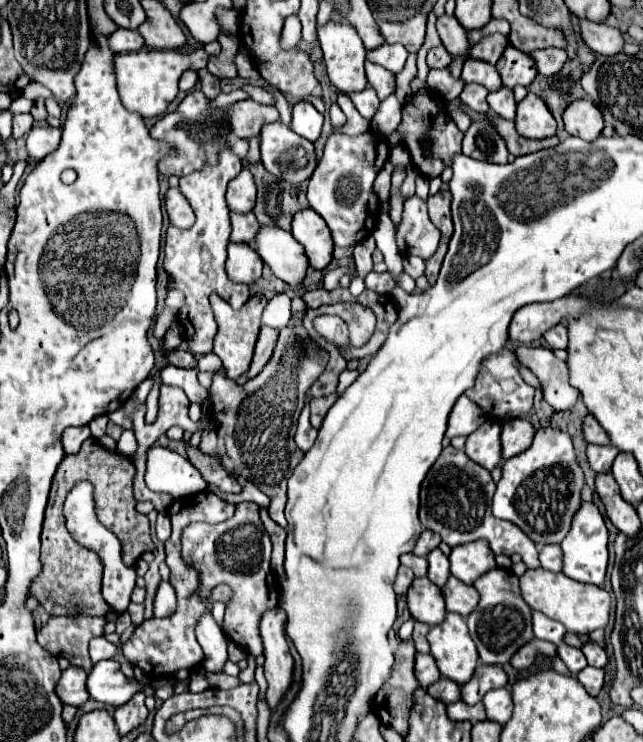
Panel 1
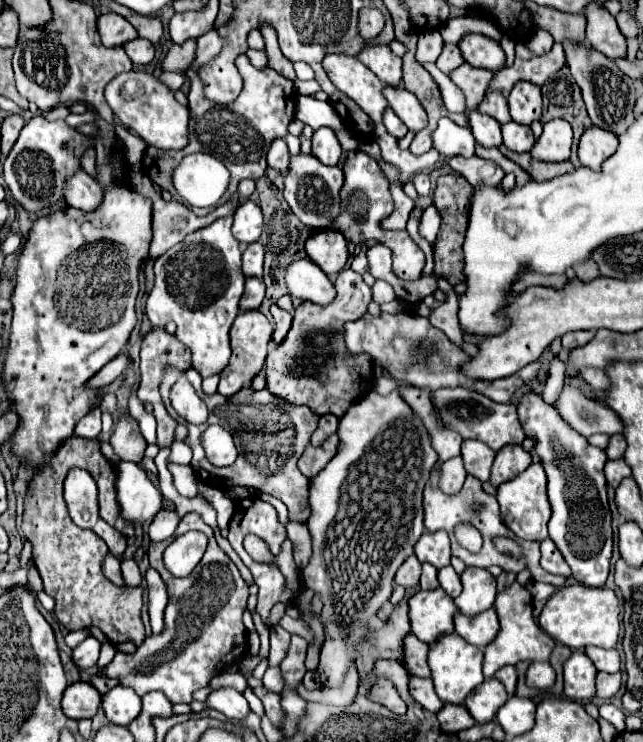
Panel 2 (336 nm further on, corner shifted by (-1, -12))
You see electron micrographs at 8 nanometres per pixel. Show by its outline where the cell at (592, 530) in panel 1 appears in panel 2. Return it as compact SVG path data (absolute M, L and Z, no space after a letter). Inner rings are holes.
M525 394L517 404L517 412L525 434L535 440L535 452L541 456L541 464L547 472L547 494L553 510L549 520L549 538L563 554L579 584L605 586L613 544L607 482L603 476L603 466L607 462L605 450L587 444L587 440L577 434L555 408L545 404L539 394Z

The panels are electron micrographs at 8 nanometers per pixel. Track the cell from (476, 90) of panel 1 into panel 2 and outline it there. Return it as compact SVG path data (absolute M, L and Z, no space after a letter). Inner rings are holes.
M475 110L475 112L469 112L469 124L471 124L471 132L475 140L481 146L487 146L487 148L501 146L501 128L497 120Z

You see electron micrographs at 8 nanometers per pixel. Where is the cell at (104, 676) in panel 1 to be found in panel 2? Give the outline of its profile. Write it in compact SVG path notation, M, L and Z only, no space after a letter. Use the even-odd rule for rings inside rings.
M115 686L107 694L103 694L103 710L109 722L127 726L141 712L141 698L127 686Z

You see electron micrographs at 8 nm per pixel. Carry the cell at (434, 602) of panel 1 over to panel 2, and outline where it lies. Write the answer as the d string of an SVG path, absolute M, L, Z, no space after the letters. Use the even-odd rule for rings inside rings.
M441 588L435 590L419 590L409 598L409 618L411 618L411 632L427 642L433 644L445 634L453 632L453 614L457 606L451 596L447 596Z

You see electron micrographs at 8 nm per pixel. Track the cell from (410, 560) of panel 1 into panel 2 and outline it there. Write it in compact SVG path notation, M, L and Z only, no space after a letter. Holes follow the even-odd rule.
M423 564L423 574L421 574L421 590L433 590L439 586L437 582L437 568L433 568L431 564Z

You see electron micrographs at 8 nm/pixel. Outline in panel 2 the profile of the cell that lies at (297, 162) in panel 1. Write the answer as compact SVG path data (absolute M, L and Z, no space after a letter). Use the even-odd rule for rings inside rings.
M313 154L291 156L289 170L285 174L283 196L293 210L293 214L309 228L325 230L333 226L333 220L339 216L339 190L343 186L343 172L339 166L325 166Z

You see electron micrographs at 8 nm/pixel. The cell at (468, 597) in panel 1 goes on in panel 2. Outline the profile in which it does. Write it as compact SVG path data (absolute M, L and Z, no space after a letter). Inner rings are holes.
M493 608L477 614L477 616L463 616L461 612L457 612L457 616L453 616L455 622L455 632L461 634L469 644L485 648L499 630L499 620Z

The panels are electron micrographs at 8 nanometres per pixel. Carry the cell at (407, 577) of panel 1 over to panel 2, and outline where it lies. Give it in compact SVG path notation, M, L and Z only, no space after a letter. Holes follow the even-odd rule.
M411 554L403 562L403 566L397 570L395 582L399 586L403 586L405 590L411 590L411 588L417 588L419 586L419 576L421 576L421 562L415 558L415 554Z

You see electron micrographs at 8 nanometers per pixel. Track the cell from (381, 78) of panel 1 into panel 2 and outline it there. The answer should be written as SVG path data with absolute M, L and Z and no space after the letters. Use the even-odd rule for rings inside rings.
M385 86L383 88L383 96L387 98L389 106L393 108L393 112L401 118L401 122L413 130L413 132L419 132L421 128L427 126L427 114L421 106L421 102L409 92L405 90L403 86Z

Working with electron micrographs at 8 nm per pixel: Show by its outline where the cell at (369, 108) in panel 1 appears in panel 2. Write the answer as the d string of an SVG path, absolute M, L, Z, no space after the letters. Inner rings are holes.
M387 108L387 110L383 112L383 124L385 124L387 132L389 132L391 136L395 136L397 140L399 140L399 138L403 138L403 136L407 134L405 124L395 116L395 112L393 112L391 108Z

